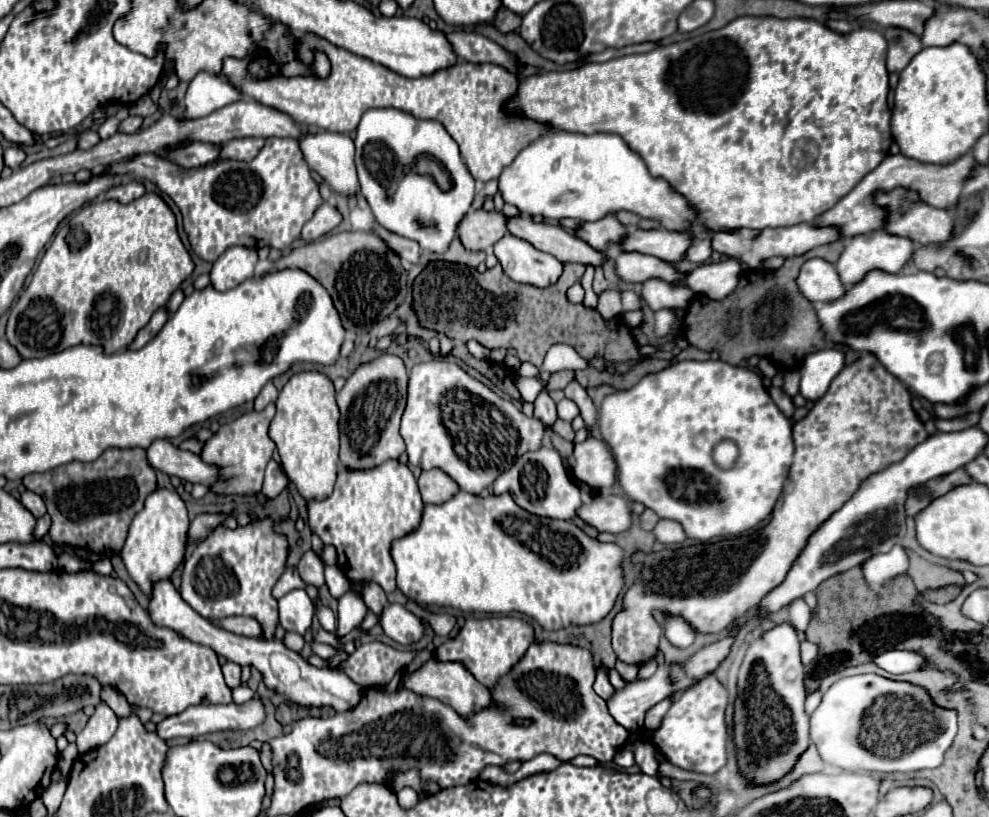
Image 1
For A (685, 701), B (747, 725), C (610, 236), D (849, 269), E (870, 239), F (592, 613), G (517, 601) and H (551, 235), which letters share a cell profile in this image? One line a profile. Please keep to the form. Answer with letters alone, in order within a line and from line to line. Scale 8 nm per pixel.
A
B
C
D E
F G
H

